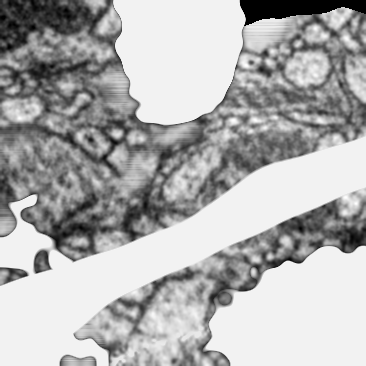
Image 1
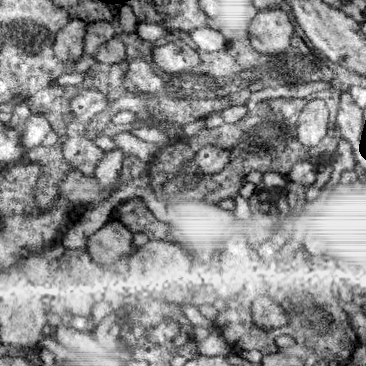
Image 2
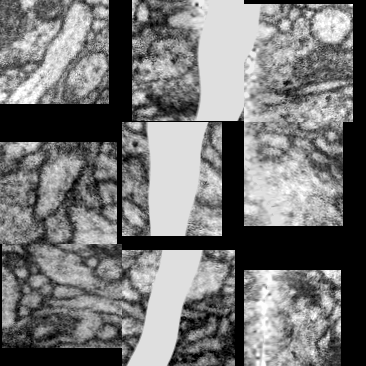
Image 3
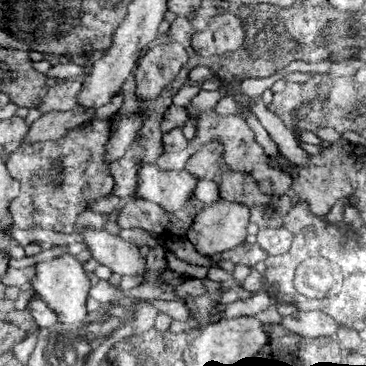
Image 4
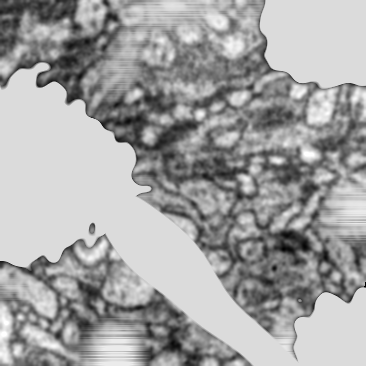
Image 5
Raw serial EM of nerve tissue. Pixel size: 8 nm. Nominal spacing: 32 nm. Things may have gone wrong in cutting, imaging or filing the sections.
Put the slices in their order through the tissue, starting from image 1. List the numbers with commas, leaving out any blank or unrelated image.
1, 2, 5, 4, 3

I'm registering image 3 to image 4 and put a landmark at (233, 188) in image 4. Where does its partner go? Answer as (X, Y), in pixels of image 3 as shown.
(200, 227)

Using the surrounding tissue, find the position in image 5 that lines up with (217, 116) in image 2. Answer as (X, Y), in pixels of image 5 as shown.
(224, 99)

